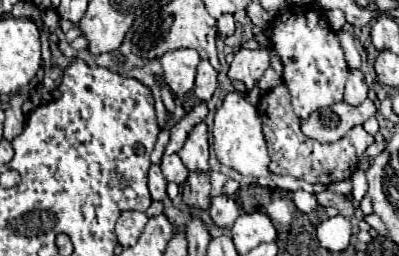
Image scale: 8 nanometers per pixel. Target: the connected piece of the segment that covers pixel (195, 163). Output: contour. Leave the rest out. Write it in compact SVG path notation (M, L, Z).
M200 123L192 129L192 133L188 135L188 141L178 151L178 155L184 161L184 165L188 167L188 171L202 171L202 173L210 171L210 167L208 167L208 129L206 129L206 123Z

